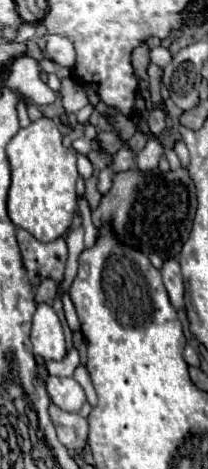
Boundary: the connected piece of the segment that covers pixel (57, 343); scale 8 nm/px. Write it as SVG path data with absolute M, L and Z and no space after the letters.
M37 305L33 317L33 353L45 361L61 361L65 357L63 327L51 305Z

